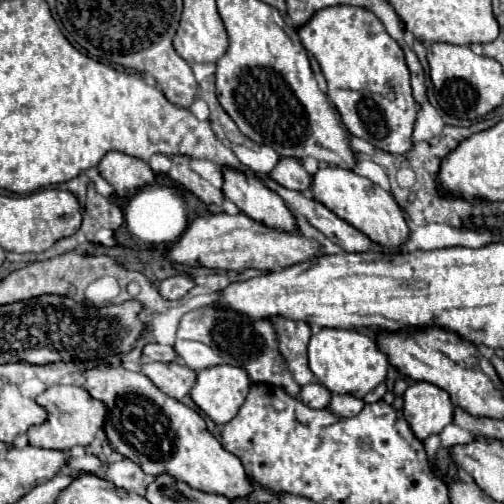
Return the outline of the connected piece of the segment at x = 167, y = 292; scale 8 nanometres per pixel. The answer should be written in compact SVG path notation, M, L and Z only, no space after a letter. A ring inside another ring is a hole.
M175 274L175 276L169 276L165 278L161 284L159 284L159 292L163 298L167 300L179 300L183 298L191 288L195 286L191 274Z

